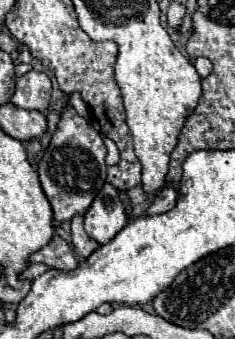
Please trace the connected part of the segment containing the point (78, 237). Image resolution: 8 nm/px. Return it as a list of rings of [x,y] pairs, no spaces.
[[[79,214],[71,220],[71,240],[73,240],[75,252],[83,258],[87,258],[93,250],[99,248],[99,244],[91,236],[87,236],[87,232],[83,230],[83,216]]]

